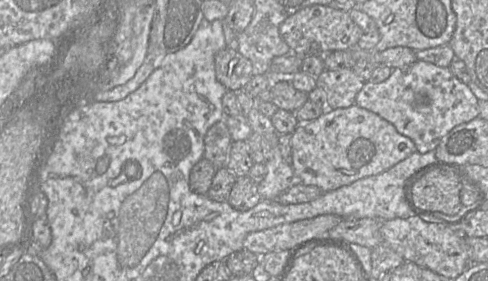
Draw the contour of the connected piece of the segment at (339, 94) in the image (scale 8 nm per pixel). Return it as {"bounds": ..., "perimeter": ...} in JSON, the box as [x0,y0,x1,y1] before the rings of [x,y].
{"bounds":[316,69,364,109],"perimeter":[[[352,69],[324,70],[316,79],[317,87],[322,88],[327,95],[327,109],[347,108],[355,104],[359,91],[364,82]]]}

